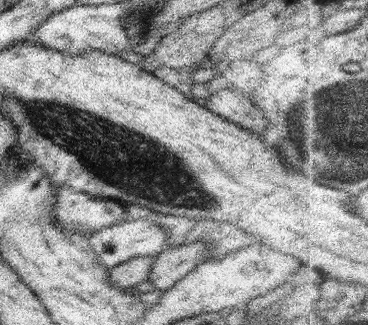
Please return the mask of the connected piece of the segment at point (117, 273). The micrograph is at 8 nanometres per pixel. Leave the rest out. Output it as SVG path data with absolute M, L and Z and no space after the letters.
M154 256L134 257L110 269L110 284L120 288L131 289L144 282L152 271Z

